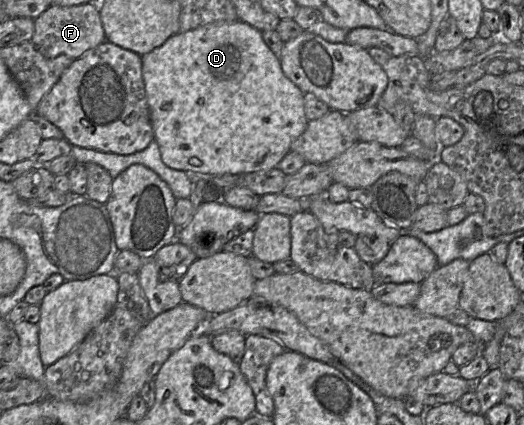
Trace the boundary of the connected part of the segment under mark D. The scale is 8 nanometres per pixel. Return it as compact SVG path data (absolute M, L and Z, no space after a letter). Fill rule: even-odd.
M239 19L232 22L215 22L170 36L164 44L142 56L142 75L154 130L154 139L159 145L162 161L173 169L213 175L245 174L273 169L290 151L293 141L307 127L308 119L304 111L304 92L283 73L279 58L264 42L261 31Z

